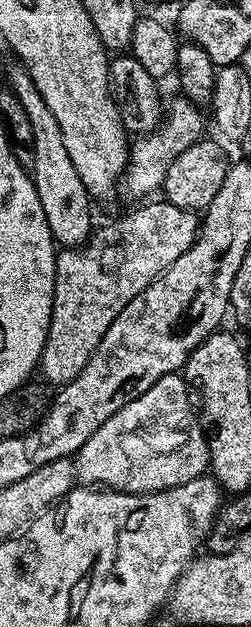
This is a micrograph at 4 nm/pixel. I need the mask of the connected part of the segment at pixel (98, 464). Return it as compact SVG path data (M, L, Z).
M179 372L163 375L144 394L138 395L132 402L126 403L112 418L107 419L106 423L102 423L102 425L86 439L85 445L80 448L79 452L75 454L74 464L76 466L77 482L84 487L103 487L109 491L118 493L161 493L164 489L185 485L186 483L190 483L190 479L198 479L199 477L205 476L210 469L208 464L208 438L197 410L195 413L195 411L192 410L191 403L188 402L187 384L189 385L189 382L185 380Z

